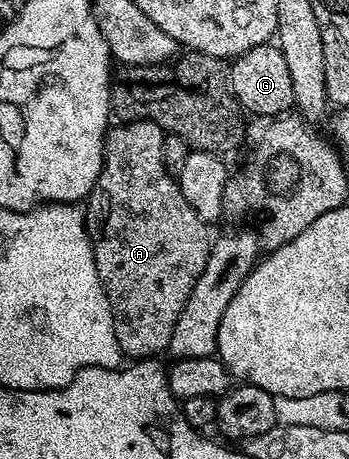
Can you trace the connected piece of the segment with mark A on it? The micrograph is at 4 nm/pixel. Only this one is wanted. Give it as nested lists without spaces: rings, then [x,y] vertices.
[[[130,120],[118,123],[108,129],[105,137],[105,153],[103,154],[103,166],[99,170],[99,178],[95,186],[89,191],[87,207],[85,208],[85,228],[89,232],[89,245],[93,248],[95,258],[95,270],[99,274],[99,282],[111,302],[111,314],[115,326],[115,338],[119,342],[122,353],[129,358],[157,358],[168,349],[171,338],[175,334],[175,326],[179,322],[179,314],[187,306],[187,298],[191,298],[191,290],[195,290],[195,282],[199,282],[199,274],[203,274],[203,266],[207,266],[207,258],[211,247],[210,225],[205,223],[195,210],[191,210],[191,204],[183,198],[183,190],[164,166],[164,140],[166,133],[155,122],[150,120]]]

